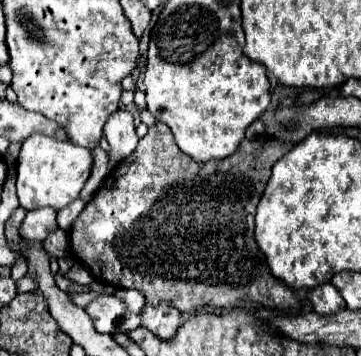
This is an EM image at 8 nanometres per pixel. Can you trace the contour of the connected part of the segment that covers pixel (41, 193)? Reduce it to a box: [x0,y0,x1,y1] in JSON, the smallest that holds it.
[16,133,92,211]

